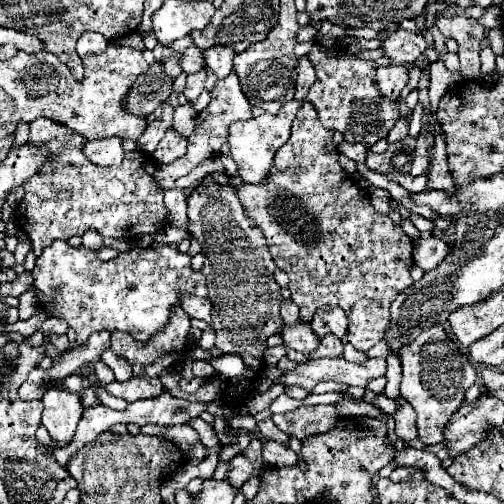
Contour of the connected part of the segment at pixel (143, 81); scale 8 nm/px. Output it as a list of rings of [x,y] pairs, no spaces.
[[[162,63],[150,65],[150,75],[144,73],[136,79],[136,83],[130,89],[130,95],[124,103],[124,107],[138,117],[148,117],[154,113],[154,109],[168,99],[172,93],[174,79],[166,75]]]

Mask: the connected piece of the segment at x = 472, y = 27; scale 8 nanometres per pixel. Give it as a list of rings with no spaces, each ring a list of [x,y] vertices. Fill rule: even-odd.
[[[438,17],[436,25],[444,37],[458,43],[462,77],[476,79],[480,75],[480,41],[486,37],[486,29],[478,19],[468,17]]]

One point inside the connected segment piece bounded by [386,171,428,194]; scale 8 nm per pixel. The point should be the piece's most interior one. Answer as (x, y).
(412, 184)

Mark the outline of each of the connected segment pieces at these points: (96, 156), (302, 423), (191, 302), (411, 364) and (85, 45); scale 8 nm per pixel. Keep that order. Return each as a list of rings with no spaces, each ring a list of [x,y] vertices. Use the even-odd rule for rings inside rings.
[[[106,137],[102,141],[88,141],[84,153],[92,163],[100,167],[110,167],[110,165],[120,165],[126,151],[122,149],[120,137]]]
[[[318,405],[318,407],[298,407],[294,411],[274,415],[272,421],[280,431],[292,433],[300,441],[304,441],[310,435],[330,431],[340,421],[340,417],[334,405]]]
[[[184,297],[184,301],[180,301],[180,307],[196,319],[202,319],[206,323],[210,323],[210,315],[212,315],[212,303],[210,299],[202,299],[202,297]]]
[[[434,325],[432,329],[422,331],[414,343],[402,349],[400,359],[404,369],[400,393],[418,415],[418,437],[424,445],[436,445],[442,441],[444,425],[450,421],[452,413],[464,405],[464,393],[476,381],[476,369],[468,361],[466,353],[462,353],[462,349],[446,335],[442,325]]]
[[[84,33],[80,39],[78,39],[78,55],[84,57],[88,53],[102,53],[106,49],[108,41],[100,35],[100,33]]]

